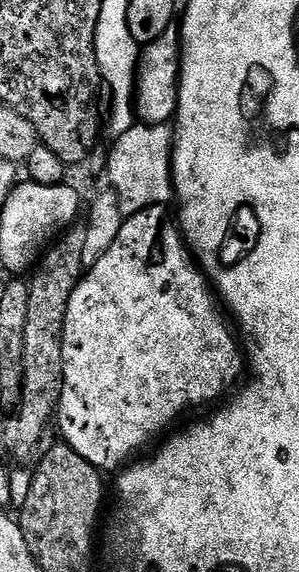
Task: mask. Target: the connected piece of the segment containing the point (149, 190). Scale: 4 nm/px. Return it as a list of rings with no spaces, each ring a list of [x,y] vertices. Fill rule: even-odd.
[[[134,124],[116,137],[113,150],[107,162],[101,148],[95,148],[87,159],[87,167],[93,174],[101,173],[107,164],[110,189],[119,200],[123,216],[129,217],[146,210],[147,207],[168,203],[173,196],[173,135],[167,124],[146,126]]]

